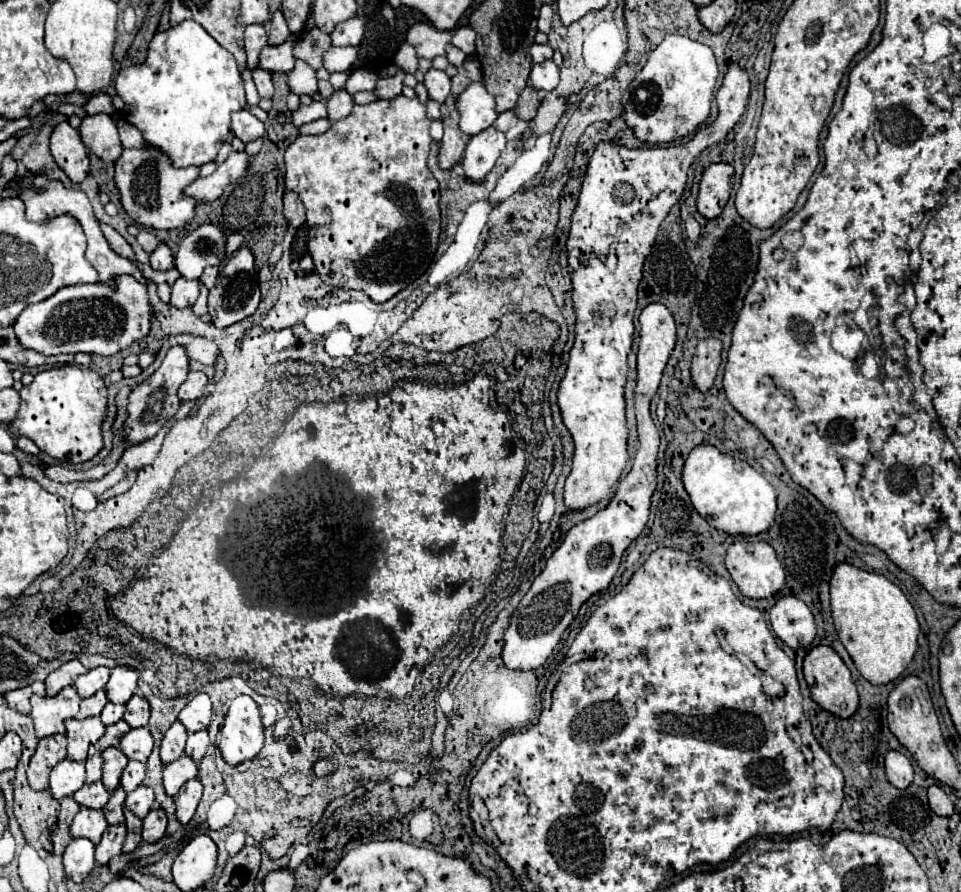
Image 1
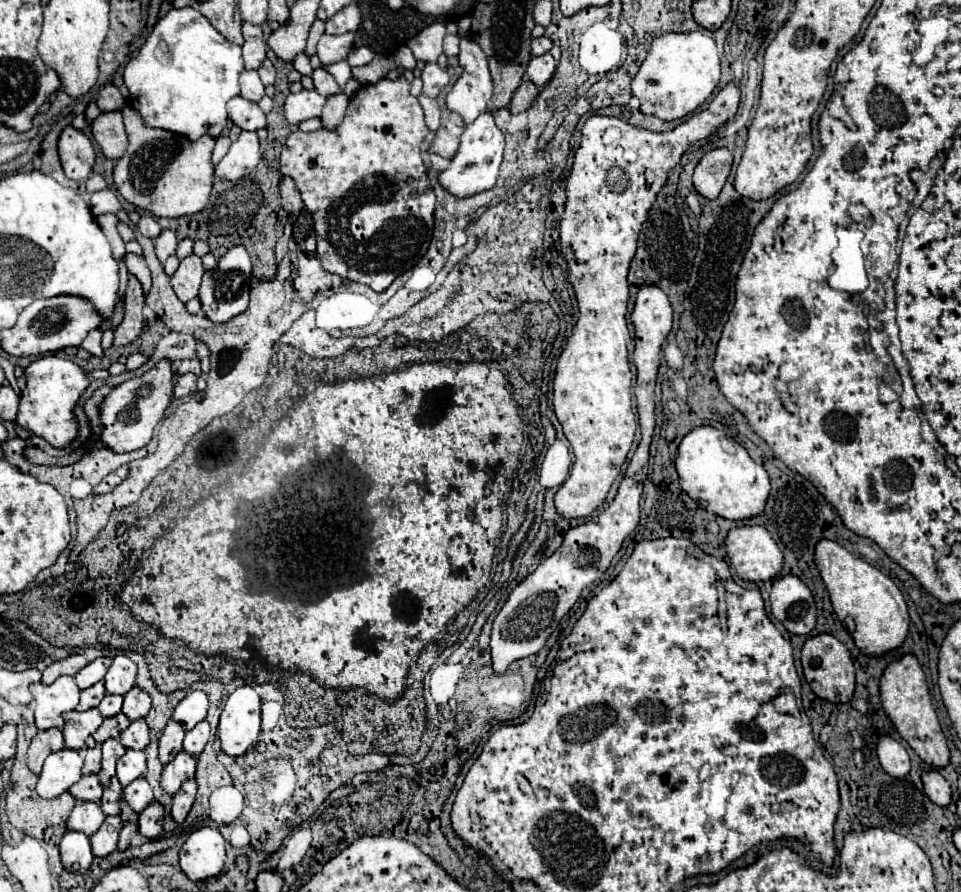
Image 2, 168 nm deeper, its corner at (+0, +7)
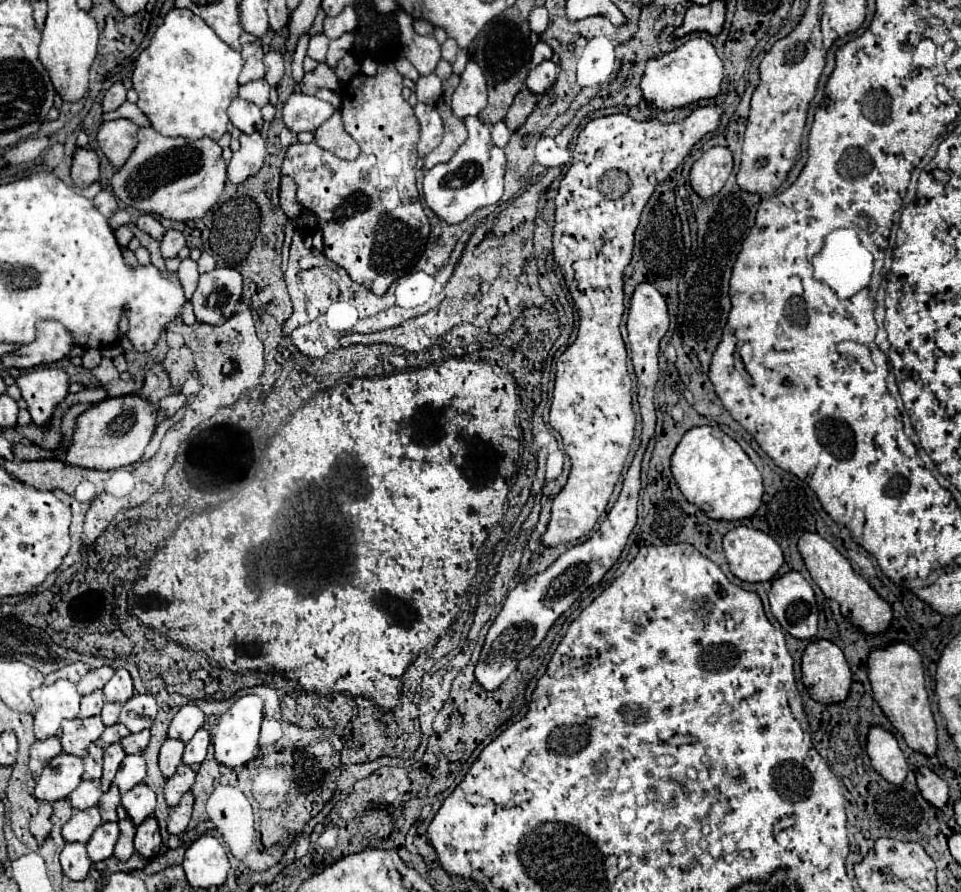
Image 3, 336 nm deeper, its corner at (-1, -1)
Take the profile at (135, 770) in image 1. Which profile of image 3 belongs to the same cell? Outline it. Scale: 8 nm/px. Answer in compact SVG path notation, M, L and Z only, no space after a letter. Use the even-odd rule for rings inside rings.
M127 755L115 775L115 785L121 793L127 793L131 787L145 779L145 759L141 755Z

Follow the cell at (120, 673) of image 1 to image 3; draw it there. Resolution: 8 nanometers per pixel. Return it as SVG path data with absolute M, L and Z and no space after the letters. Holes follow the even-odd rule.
M117 669L115 675L107 681L107 685L103 687L105 693L105 701L117 701L117 703L125 703L127 699L133 697L133 681L127 669Z

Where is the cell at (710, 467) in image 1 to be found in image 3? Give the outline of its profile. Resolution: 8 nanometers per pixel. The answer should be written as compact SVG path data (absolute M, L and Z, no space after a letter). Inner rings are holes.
M691 427L675 447L675 453L671 457L671 471L677 487L687 497L687 501L697 505L711 519L745 519L751 517L761 505L761 473L757 471L749 455L741 449L741 445L719 427Z

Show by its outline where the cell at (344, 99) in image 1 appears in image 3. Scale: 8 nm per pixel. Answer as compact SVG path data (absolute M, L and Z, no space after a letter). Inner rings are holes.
M337 111L331 115L317 131L315 131L315 143L339 159L357 159L359 157L359 145L351 139L351 135L345 133L341 113Z

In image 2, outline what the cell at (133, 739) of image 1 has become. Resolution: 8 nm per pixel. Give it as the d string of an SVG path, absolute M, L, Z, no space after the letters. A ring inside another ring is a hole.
M144 719L132 721L126 731L120 735L120 743L128 749L144 749L150 743L150 730Z

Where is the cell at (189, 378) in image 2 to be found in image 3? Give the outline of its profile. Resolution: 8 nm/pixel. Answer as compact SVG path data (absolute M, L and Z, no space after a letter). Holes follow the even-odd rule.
M173 393L173 395L167 395L167 397L163 397L163 399L159 401L157 413L167 419L167 417L175 415L183 405L185 405L185 395L183 395L183 393Z

